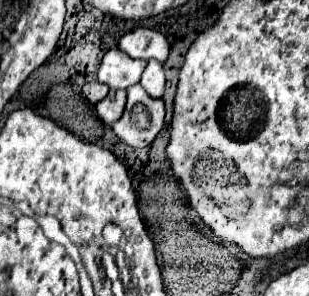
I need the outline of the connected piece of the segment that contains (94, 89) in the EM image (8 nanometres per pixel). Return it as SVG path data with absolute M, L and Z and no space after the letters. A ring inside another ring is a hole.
M89 82L89 84L83 86L83 96L93 104L103 100L107 96L107 92L109 92L109 88L105 84L101 84L101 82Z

